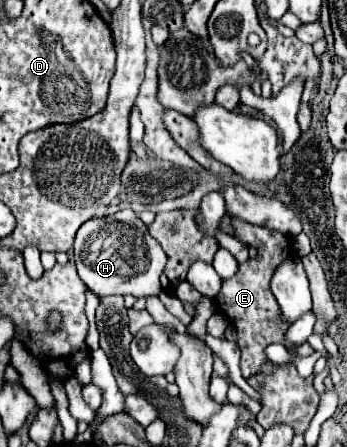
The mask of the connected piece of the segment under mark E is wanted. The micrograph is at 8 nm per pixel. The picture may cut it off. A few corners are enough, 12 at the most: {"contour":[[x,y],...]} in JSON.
{"contour":[[233,218],[259,256],[223,280],[215,302],[231,320],[243,378],[259,374],[265,348],[285,340],[269,290],[291,256],[281,232]]}

